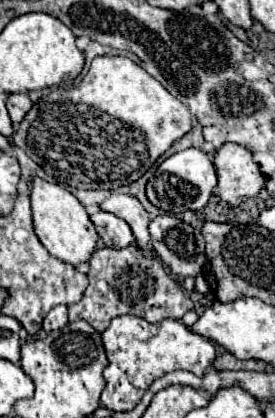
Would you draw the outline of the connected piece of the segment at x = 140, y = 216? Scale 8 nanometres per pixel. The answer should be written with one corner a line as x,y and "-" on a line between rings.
112,193
102,205
100,205
102,211
108,211
108,213
114,213
116,217
124,219
134,237
136,237
136,243
138,247
146,249
148,241
150,241
150,235
148,235
148,223
150,223
150,217
148,217
148,211
142,207
142,203
134,197
134,195
120,195
120,193

